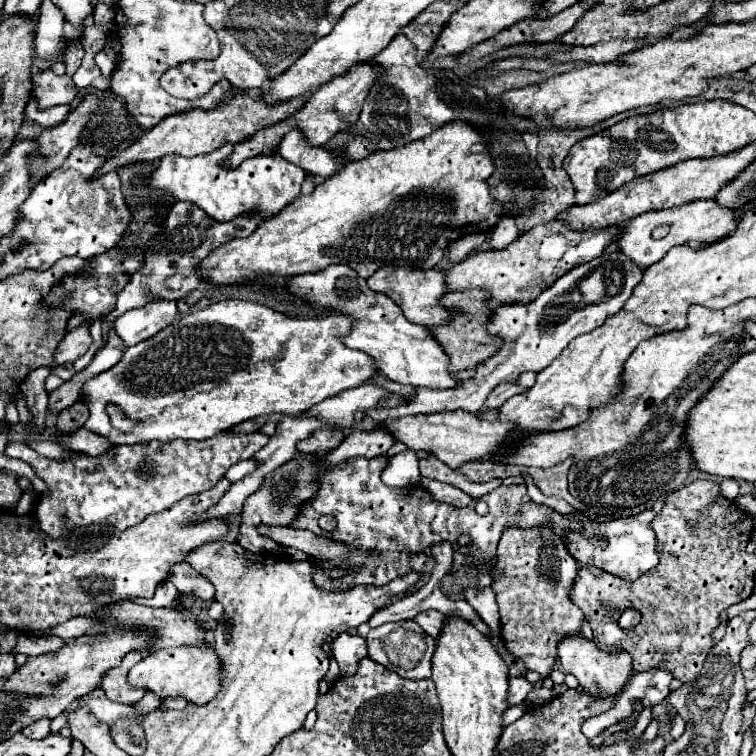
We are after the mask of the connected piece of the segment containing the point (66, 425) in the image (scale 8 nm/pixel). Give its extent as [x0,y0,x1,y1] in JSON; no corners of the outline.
[57,400,89,432]

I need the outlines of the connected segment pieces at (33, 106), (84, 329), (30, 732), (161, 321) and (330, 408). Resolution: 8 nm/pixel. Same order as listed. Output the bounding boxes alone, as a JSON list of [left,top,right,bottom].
[[25,98,69,128],[55,324,91,364],[23,718,51,738],[115,298,177,346],[307,382,391,428]]

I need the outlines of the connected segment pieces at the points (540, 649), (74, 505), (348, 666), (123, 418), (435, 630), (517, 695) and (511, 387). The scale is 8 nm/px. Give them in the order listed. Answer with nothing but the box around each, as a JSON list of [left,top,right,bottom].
[[493,524,583,678],[5,430,269,538],[333,634,367,676],[107,404,139,430],[413,610,445,638],[507,676,533,706],[479,382,523,414]]

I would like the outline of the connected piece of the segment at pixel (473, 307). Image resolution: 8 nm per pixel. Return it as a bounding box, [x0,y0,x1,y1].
[431,288,503,372]

